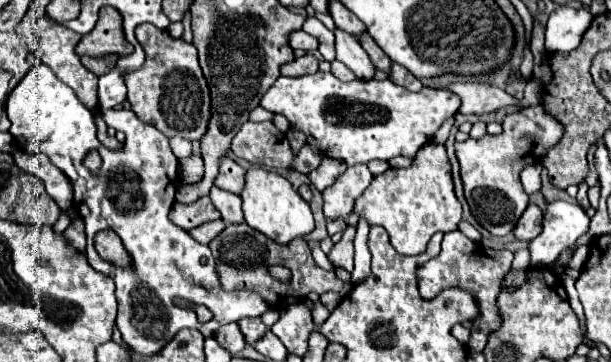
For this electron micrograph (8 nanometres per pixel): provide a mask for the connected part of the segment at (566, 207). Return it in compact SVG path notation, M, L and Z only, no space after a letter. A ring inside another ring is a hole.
M550 202L544 210L542 232L528 242L530 266L542 268L552 264L560 252L572 248L580 236L590 230L588 214L570 202Z

